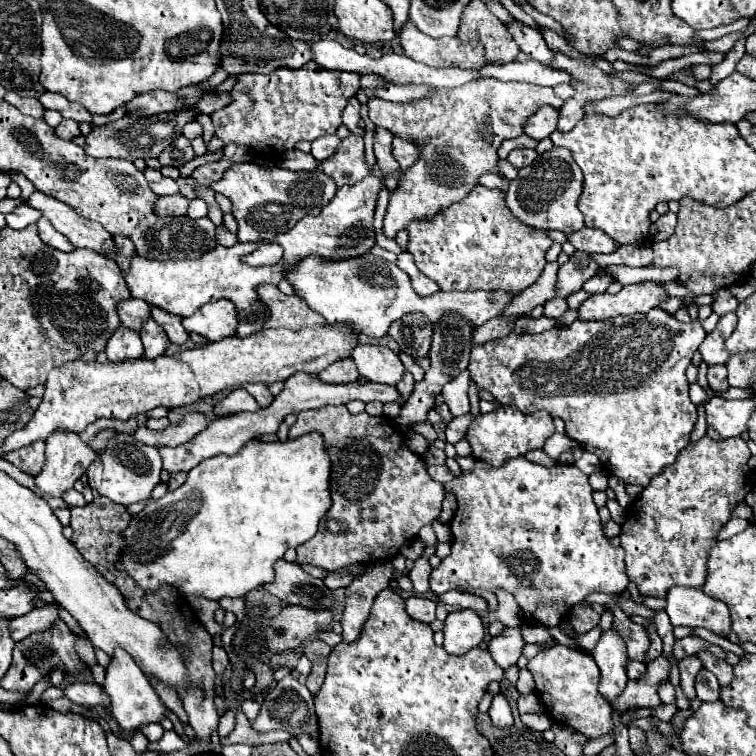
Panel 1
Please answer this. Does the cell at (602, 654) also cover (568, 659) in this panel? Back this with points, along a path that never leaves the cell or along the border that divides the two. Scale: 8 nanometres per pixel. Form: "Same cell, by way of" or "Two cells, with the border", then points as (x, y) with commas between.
Two cells, with the border (590, 653), (601, 671), (599, 690), (612, 703)

